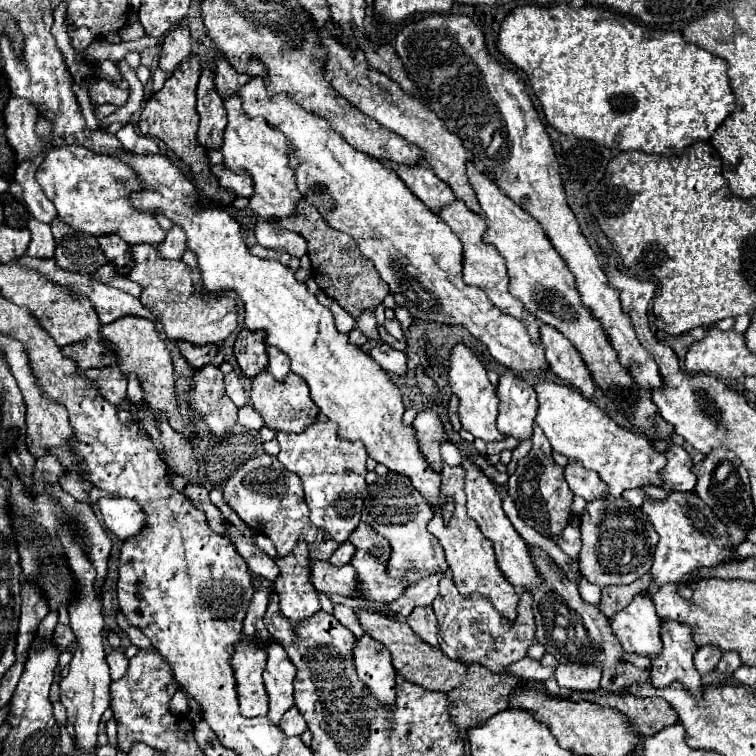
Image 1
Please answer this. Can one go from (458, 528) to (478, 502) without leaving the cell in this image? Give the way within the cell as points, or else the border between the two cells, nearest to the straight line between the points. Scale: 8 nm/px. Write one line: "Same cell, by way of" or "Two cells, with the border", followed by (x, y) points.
Two cells, with the border (460, 466), (465, 472), (468, 516), (478, 523), (484, 536), (492, 541), (499, 569), (504, 573), (508, 582), (511, 582), (512, 586), (514, 586)

